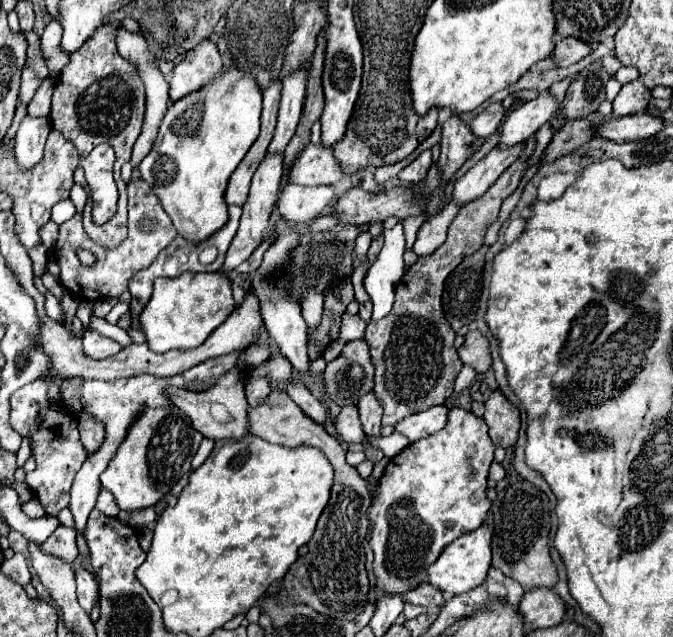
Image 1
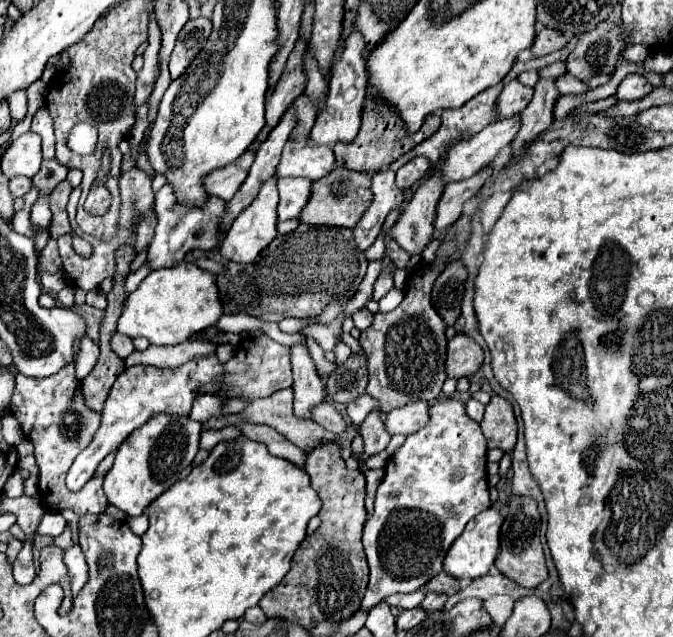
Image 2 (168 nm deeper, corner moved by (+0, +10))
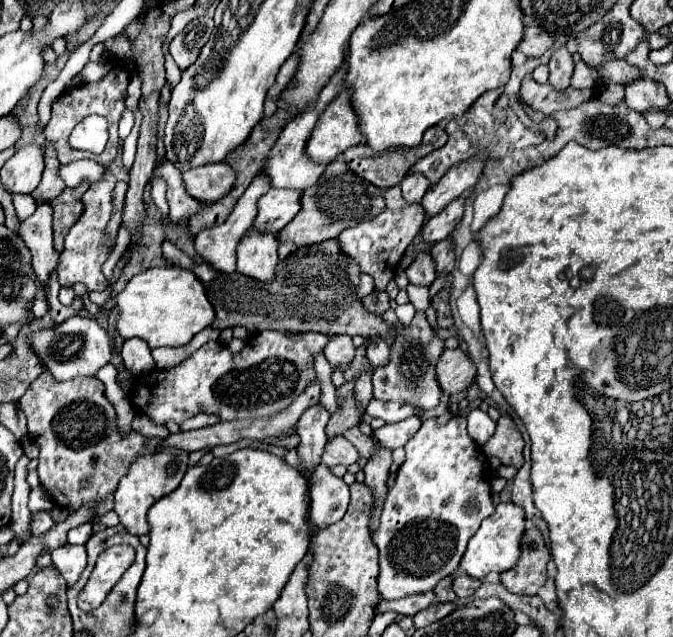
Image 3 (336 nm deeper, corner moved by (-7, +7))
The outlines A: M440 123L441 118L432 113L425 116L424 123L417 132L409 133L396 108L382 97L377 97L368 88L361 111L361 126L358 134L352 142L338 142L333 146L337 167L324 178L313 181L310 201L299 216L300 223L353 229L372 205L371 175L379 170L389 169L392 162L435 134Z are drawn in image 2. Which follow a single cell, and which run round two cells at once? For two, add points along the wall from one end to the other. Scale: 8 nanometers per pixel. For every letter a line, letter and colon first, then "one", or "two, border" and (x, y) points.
A: two, border (337, 165), (352, 170), (365, 171), (370, 175)

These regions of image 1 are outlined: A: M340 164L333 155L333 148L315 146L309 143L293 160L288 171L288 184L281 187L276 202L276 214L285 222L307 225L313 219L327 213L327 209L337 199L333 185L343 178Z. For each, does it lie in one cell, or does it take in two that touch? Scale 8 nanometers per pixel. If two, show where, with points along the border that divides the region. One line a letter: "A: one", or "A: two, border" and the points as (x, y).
A: two, border (289, 183), (300, 185), (327, 184), (331, 186)

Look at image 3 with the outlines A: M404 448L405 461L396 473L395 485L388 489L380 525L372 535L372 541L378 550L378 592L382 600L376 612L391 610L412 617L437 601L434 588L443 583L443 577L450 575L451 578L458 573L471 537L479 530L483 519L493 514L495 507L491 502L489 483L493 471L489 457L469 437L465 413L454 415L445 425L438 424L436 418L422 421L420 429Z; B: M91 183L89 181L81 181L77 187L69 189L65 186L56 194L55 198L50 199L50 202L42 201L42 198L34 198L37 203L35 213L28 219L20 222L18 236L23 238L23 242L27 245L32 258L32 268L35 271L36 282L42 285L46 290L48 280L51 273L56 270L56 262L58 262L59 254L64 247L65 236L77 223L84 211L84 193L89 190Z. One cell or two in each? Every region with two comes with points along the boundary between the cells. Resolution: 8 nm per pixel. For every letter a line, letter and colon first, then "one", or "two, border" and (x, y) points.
A: two, border (433, 590), (423, 590), (396, 599), (382, 600)
B: two, border (49, 202), (48, 205), (51, 209), (52, 246), (59, 253)

